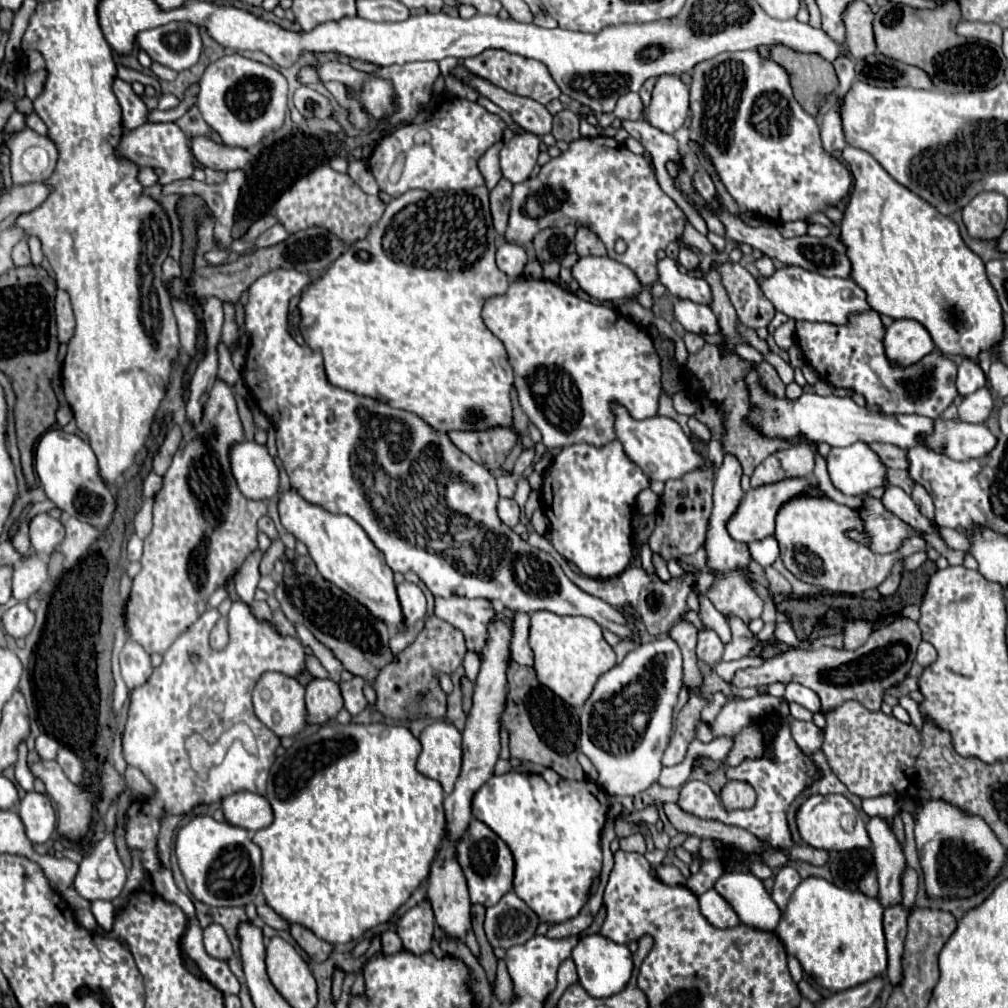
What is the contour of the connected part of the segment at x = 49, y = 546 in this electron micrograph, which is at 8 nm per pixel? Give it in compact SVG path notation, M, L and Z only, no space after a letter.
M37 514L31 518L29 536L31 536L31 546L35 548L35 552L51 554L61 544L65 530L61 522L51 518L49 514Z

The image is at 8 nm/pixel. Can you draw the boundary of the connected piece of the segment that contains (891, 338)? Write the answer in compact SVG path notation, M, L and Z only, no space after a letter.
M895 320L885 332L885 352L891 362L909 366L919 362L935 348L931 334L917 320Z

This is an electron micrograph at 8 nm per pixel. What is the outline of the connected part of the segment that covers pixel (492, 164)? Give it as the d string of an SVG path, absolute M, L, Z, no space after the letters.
M503 142L493 144L479 160L479 170L485 176L485 184L491 190L499 180L501 180L501 168L499 168L499 150L501 150Z

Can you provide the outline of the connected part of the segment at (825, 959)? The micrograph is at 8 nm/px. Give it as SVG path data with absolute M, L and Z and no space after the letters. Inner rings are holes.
M811 876L795 888L787 910L783 912L775 928L775 934L781 938L781 942L785 942L787 954L793 954L801 962L807 976L811 976L815 982L831 992L841 992L885 974L887 950L883 936L883 910L885 908L881 906L879 898L869 898L861 892L841 890L823 878Z

